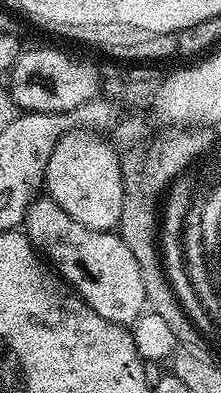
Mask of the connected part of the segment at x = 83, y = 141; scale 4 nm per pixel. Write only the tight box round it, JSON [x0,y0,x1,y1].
[44,129,122,231]

